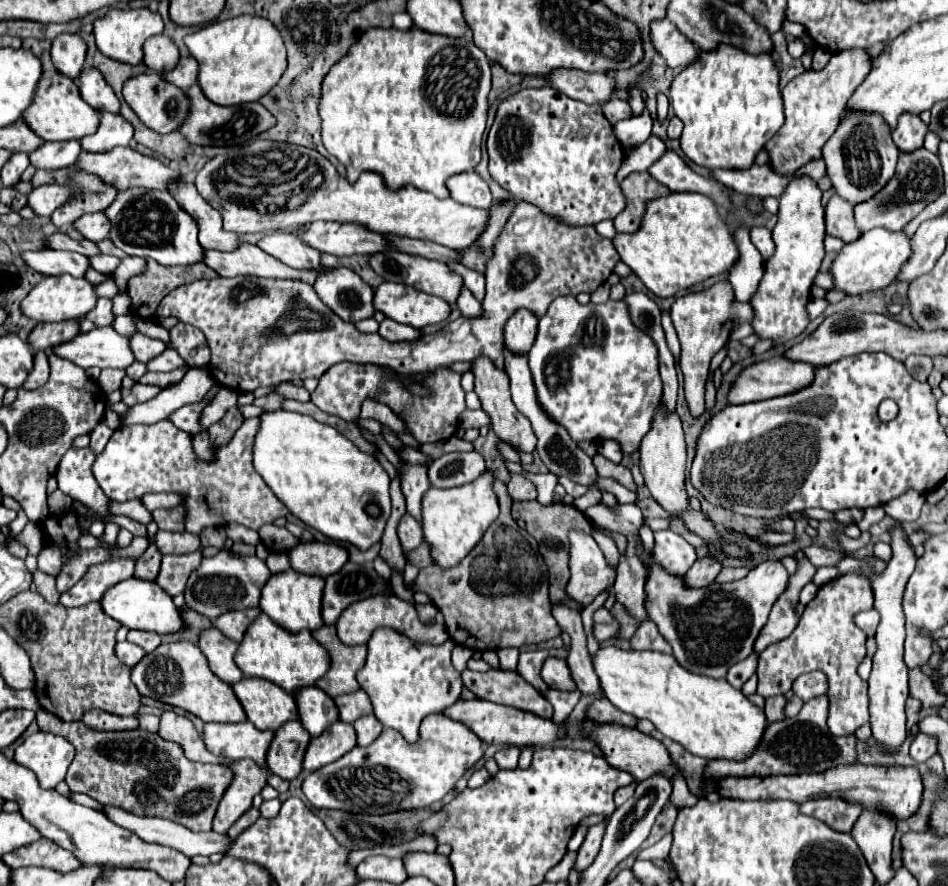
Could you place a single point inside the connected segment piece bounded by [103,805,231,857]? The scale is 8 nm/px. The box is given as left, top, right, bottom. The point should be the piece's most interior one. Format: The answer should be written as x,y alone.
151,829

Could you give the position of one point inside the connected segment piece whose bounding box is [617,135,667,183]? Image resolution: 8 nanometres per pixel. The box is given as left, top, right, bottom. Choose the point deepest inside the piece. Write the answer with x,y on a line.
641,159

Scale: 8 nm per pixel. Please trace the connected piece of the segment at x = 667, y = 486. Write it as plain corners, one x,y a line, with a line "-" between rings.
663,401
655,409
655,419
653,419
651,431
643,437
643,443
639,445
639,469
645,477
645,485
649,487
651,495
663,509
667,509
669,513
677,513
679,519
683,519
685,525
691,531
695,531
701,539
705,539
707,543
721,541
715,531
715,525
709,521
709,517
705,513
687,511
689,497
685,491
685,439
683,439
681,419
679,419
677,411
671,411
671,415
667,415
667,411
663,411

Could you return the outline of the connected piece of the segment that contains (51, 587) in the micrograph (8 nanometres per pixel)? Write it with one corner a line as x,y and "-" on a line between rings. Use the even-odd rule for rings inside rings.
35,571
33,573
33,581
35,581
35,587
37,591
49,601
49,603
59,603
59,593
55,589
55,579
51,575
45,575
41,571

